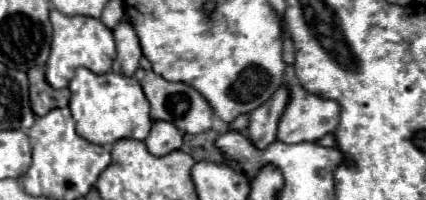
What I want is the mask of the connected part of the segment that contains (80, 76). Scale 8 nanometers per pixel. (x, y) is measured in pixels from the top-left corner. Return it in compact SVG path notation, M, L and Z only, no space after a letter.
M77 68L75 78L69 82L69 90L69 110L75 118L77 134L81 138L99 146L111 146L121 138L147 138L153 120L149 116L149 102L135 78L127 78L115 72L93 74L87 68Z

